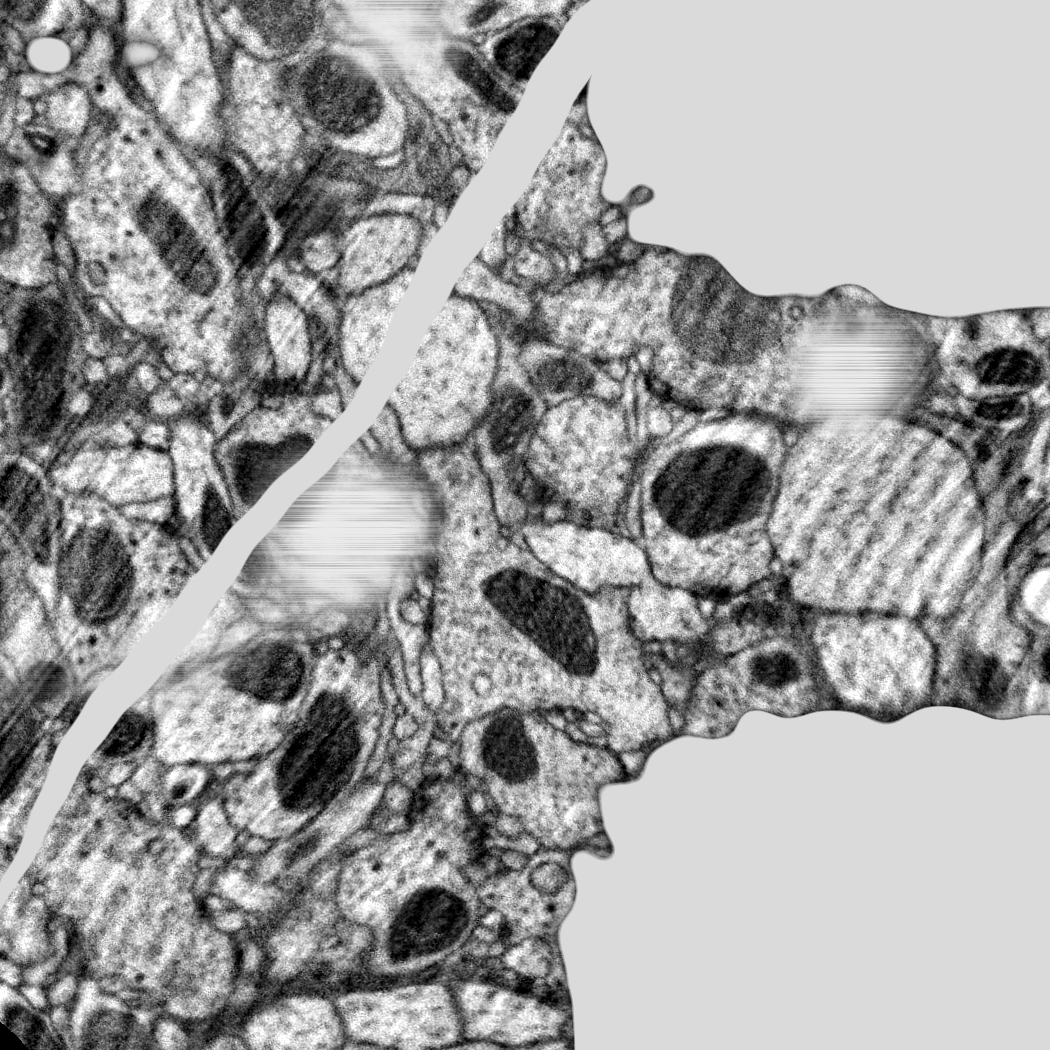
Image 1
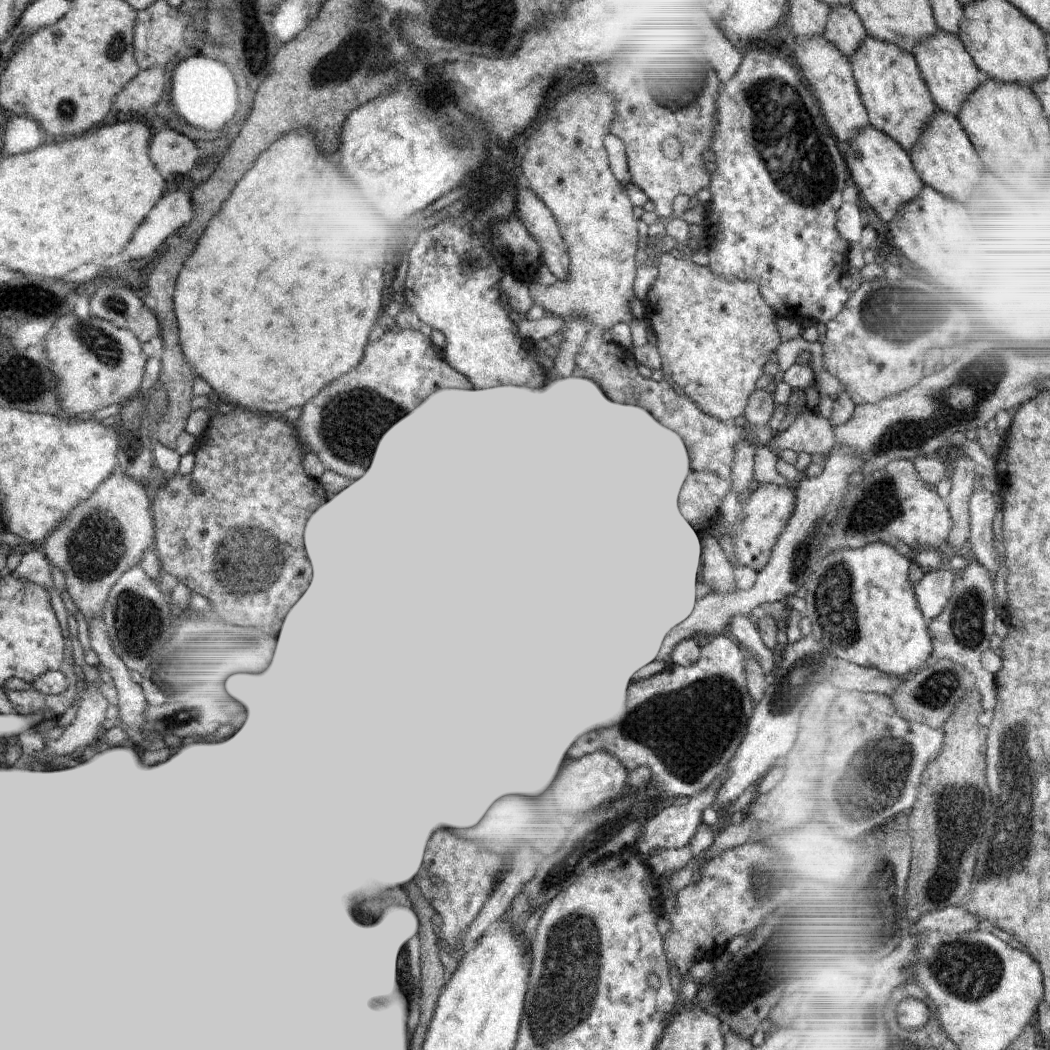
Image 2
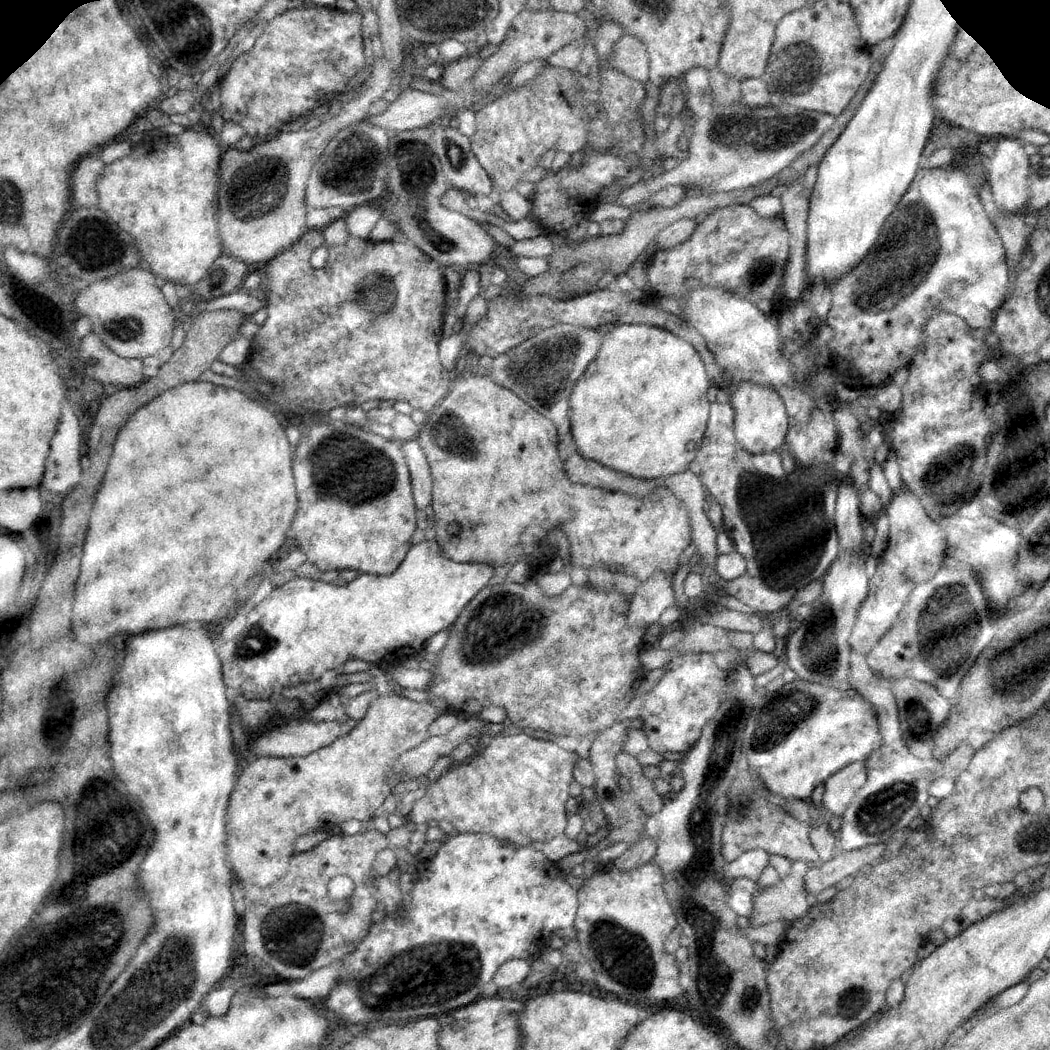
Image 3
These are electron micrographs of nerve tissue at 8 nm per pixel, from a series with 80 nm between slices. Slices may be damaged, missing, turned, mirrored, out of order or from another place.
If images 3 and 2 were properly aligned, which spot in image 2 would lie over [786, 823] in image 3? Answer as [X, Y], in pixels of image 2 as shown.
[920, 526]

